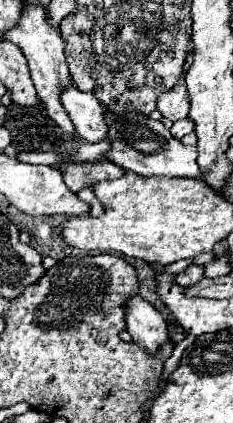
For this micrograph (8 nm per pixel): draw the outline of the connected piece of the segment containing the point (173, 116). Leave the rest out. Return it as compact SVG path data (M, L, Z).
M191 43L190 50L183 66L181 80L175 84L175 88L171 88L169 92L165 92L165 94L161 94L161 96L157 98L157 110L159 110L165 118L169 118L171 122L183 120L183 118L187 116L187 110L189 110L189 106L187 106L185 75L193 61L193 50L194 46L193 43Z

